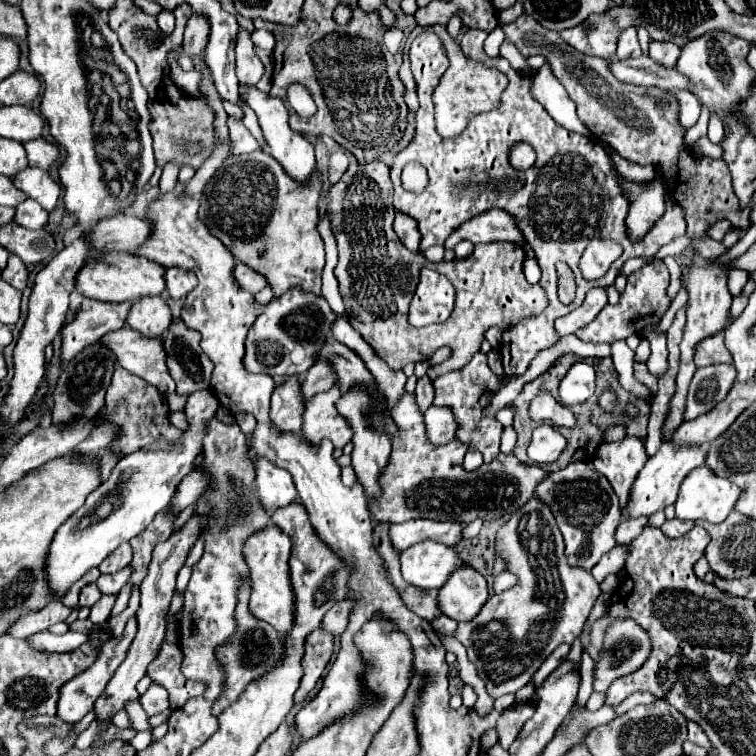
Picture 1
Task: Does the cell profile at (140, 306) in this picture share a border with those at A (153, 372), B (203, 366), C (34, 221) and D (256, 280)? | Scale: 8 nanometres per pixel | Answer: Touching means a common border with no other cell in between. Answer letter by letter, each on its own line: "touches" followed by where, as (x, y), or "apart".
A: touches (139, 332)
B: touches (166, 328)
C: apart
D: apart

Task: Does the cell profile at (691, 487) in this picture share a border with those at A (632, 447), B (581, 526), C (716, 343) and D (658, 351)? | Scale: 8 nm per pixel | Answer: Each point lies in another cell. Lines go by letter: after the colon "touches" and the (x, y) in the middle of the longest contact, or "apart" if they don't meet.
A: apart
B: apart
C: apart
D: apart

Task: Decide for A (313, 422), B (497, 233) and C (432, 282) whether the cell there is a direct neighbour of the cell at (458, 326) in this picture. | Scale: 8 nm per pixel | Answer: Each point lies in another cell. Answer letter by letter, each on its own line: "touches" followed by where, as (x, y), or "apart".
A: apart
B: touches (498, 242)
C: touches (415, 290)

